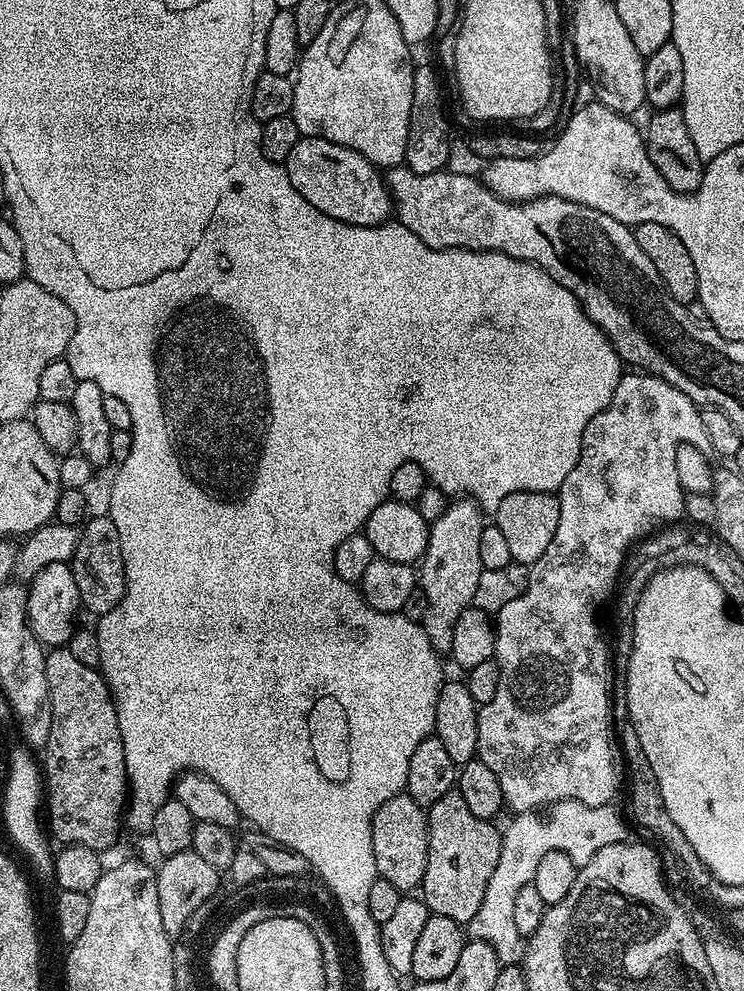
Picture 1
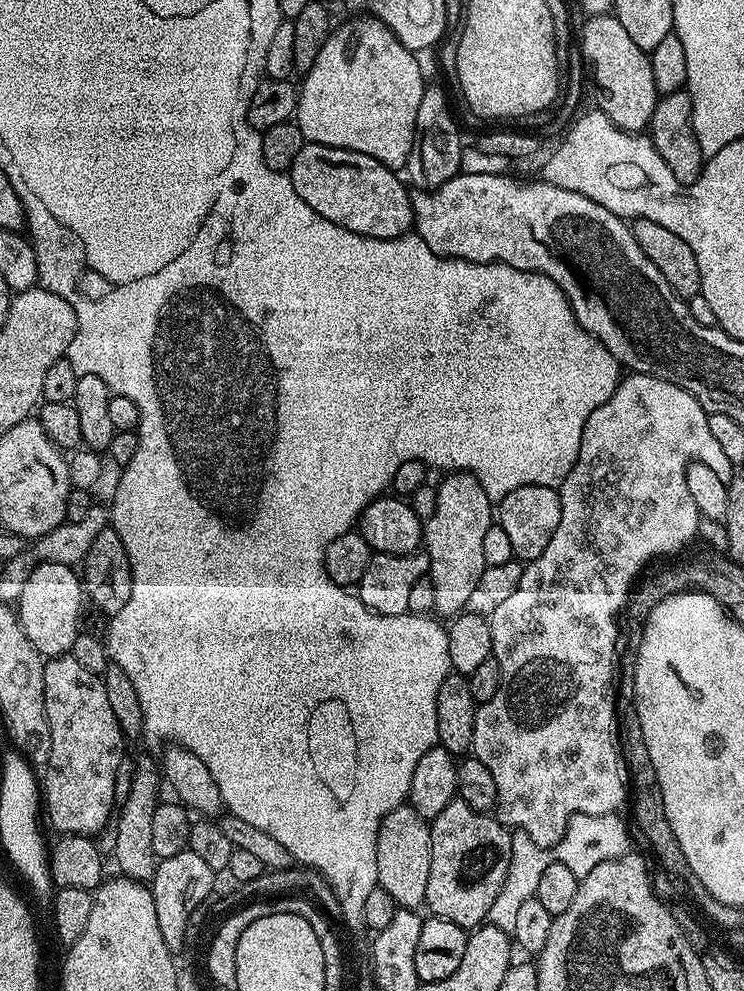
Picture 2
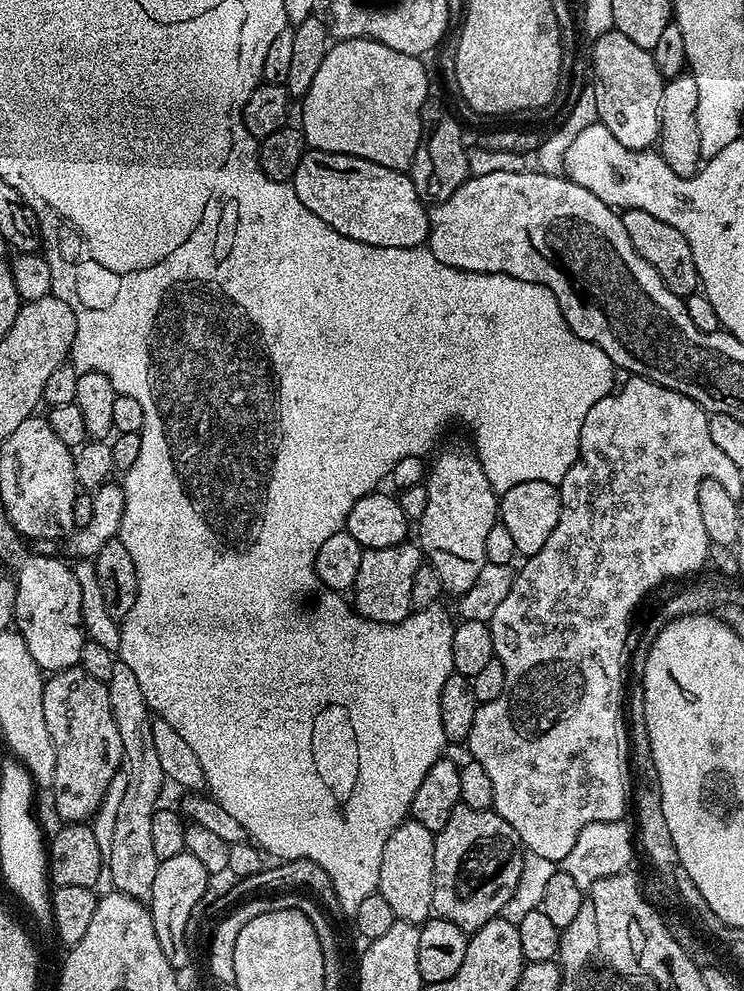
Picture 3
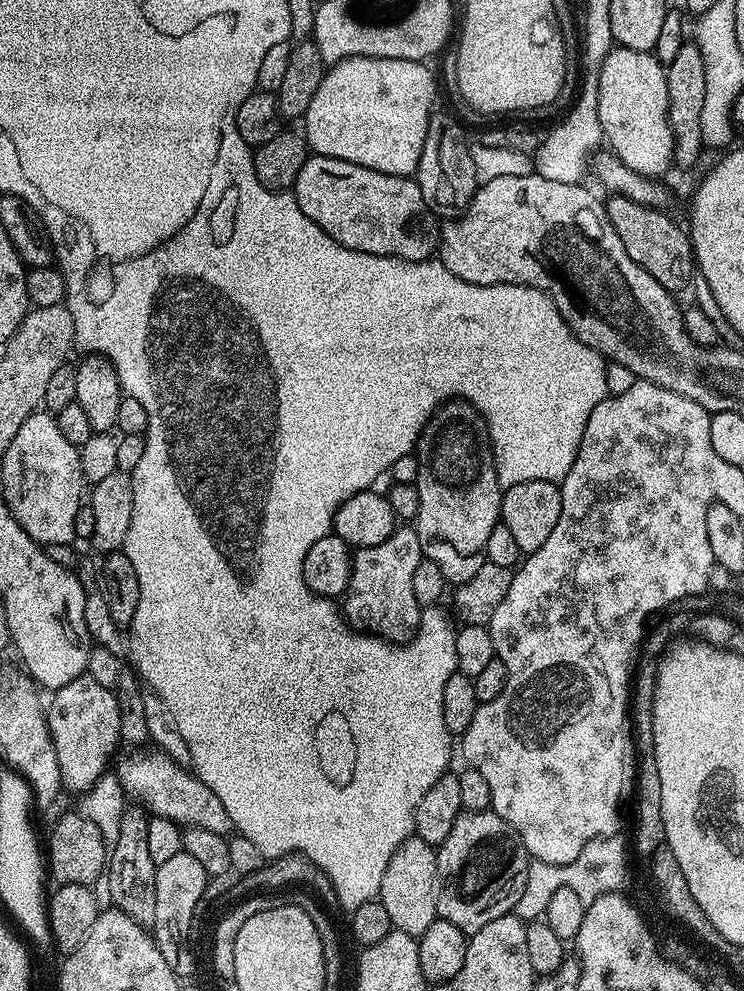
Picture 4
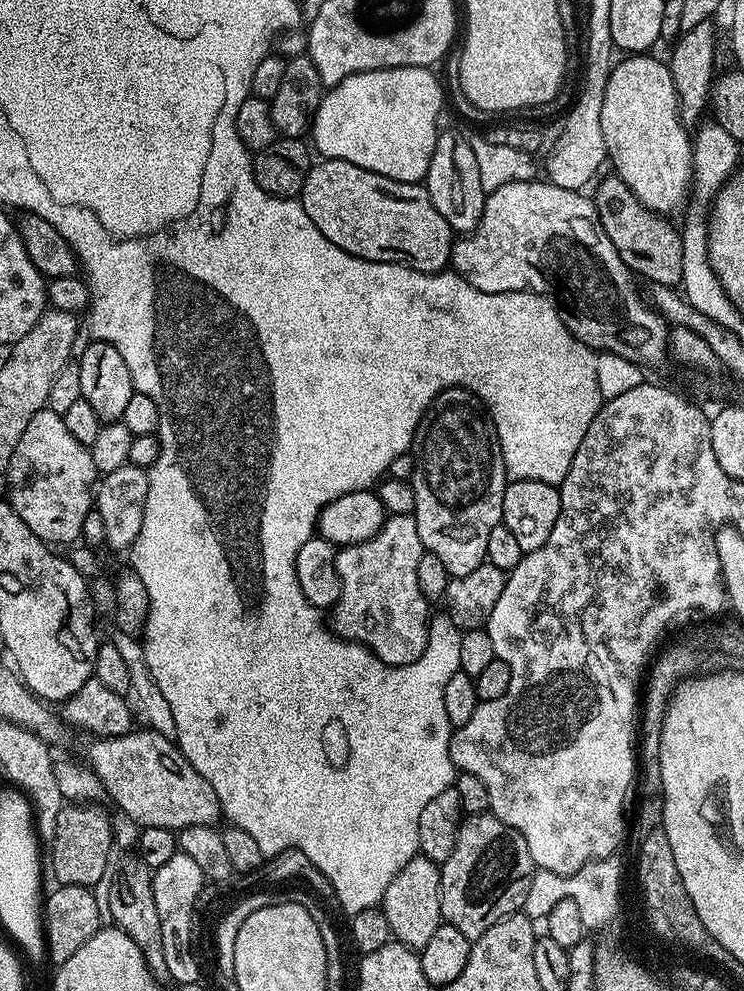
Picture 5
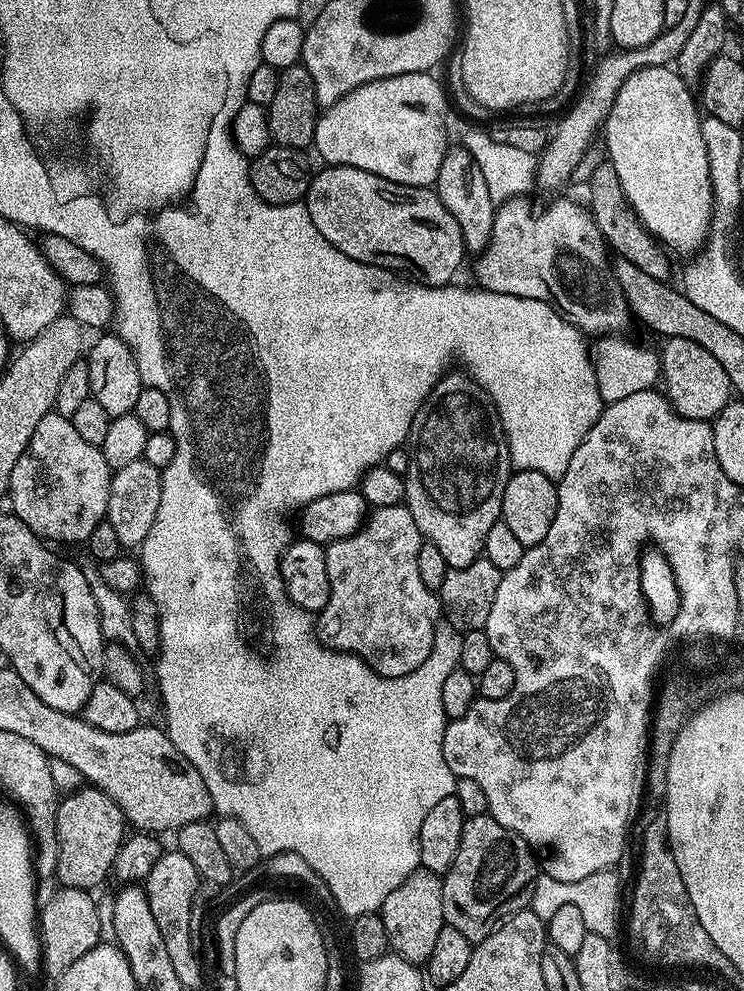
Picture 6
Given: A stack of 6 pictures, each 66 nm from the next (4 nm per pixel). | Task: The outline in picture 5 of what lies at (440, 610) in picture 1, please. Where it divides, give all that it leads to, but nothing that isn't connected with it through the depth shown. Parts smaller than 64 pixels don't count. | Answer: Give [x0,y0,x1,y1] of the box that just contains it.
[410,388,510,577]

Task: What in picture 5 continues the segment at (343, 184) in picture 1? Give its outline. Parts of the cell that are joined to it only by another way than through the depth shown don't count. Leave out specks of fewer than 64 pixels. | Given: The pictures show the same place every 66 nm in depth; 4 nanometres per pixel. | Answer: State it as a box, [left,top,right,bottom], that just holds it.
[298,159,454,272]

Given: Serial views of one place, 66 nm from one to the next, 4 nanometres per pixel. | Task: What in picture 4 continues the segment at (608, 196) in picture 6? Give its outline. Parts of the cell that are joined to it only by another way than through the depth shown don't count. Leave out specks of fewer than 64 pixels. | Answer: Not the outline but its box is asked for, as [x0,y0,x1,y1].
[604,194,696,294]

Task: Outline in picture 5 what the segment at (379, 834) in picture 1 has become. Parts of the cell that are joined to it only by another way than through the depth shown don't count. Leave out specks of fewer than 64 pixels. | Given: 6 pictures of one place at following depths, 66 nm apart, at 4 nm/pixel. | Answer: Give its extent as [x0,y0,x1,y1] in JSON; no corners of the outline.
[382,855,442,950]

